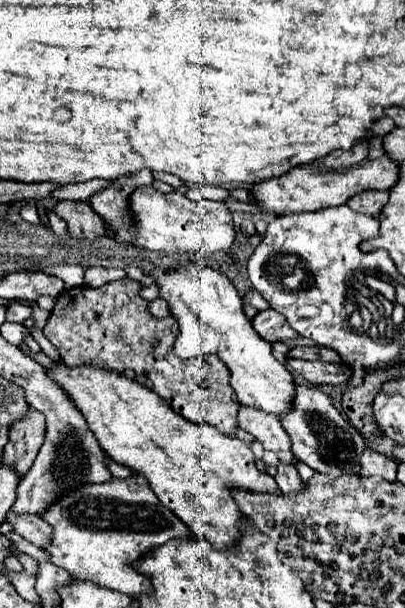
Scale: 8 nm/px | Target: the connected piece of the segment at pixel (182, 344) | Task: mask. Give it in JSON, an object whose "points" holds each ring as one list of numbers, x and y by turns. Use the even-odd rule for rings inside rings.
{"points":[[190,262,176,270,150,270,148,274,154,278,160,288,160,298,168,302,170,314,180,326,180,334,174,344,174,352,180,358,216,354,230,370,230,384,240,404,254,406,276,416,286,414,292,408,294,380,290,372,274,358,272,346,256,334,252,322,244,314,240,294,222,272,200,262]]}

